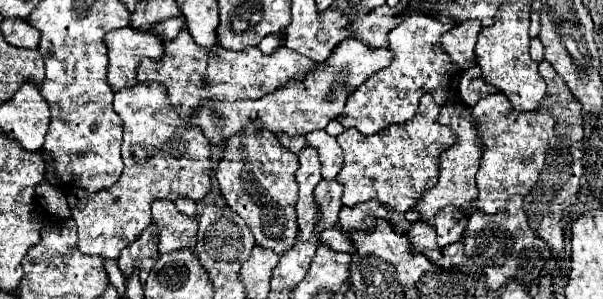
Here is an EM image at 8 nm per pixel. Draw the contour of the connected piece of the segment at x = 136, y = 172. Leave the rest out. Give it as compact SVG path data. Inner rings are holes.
M142 82L130 88L122 88L114 92L114 110L122 118L124 124L124 140L122 140L122 158L124 172L116 184L98 192L84 194L68 194L68 206L72 210L72 218L78 224L78 248L82 254L96 254L104 260L118 260L120 250L128 248L136 242L136 238L150 226L150 204L152 200L202 200L210 192L210 178L214 174L212 146L208 138L196 126L186 126L184 120L174 112L166 92L156 82Z

